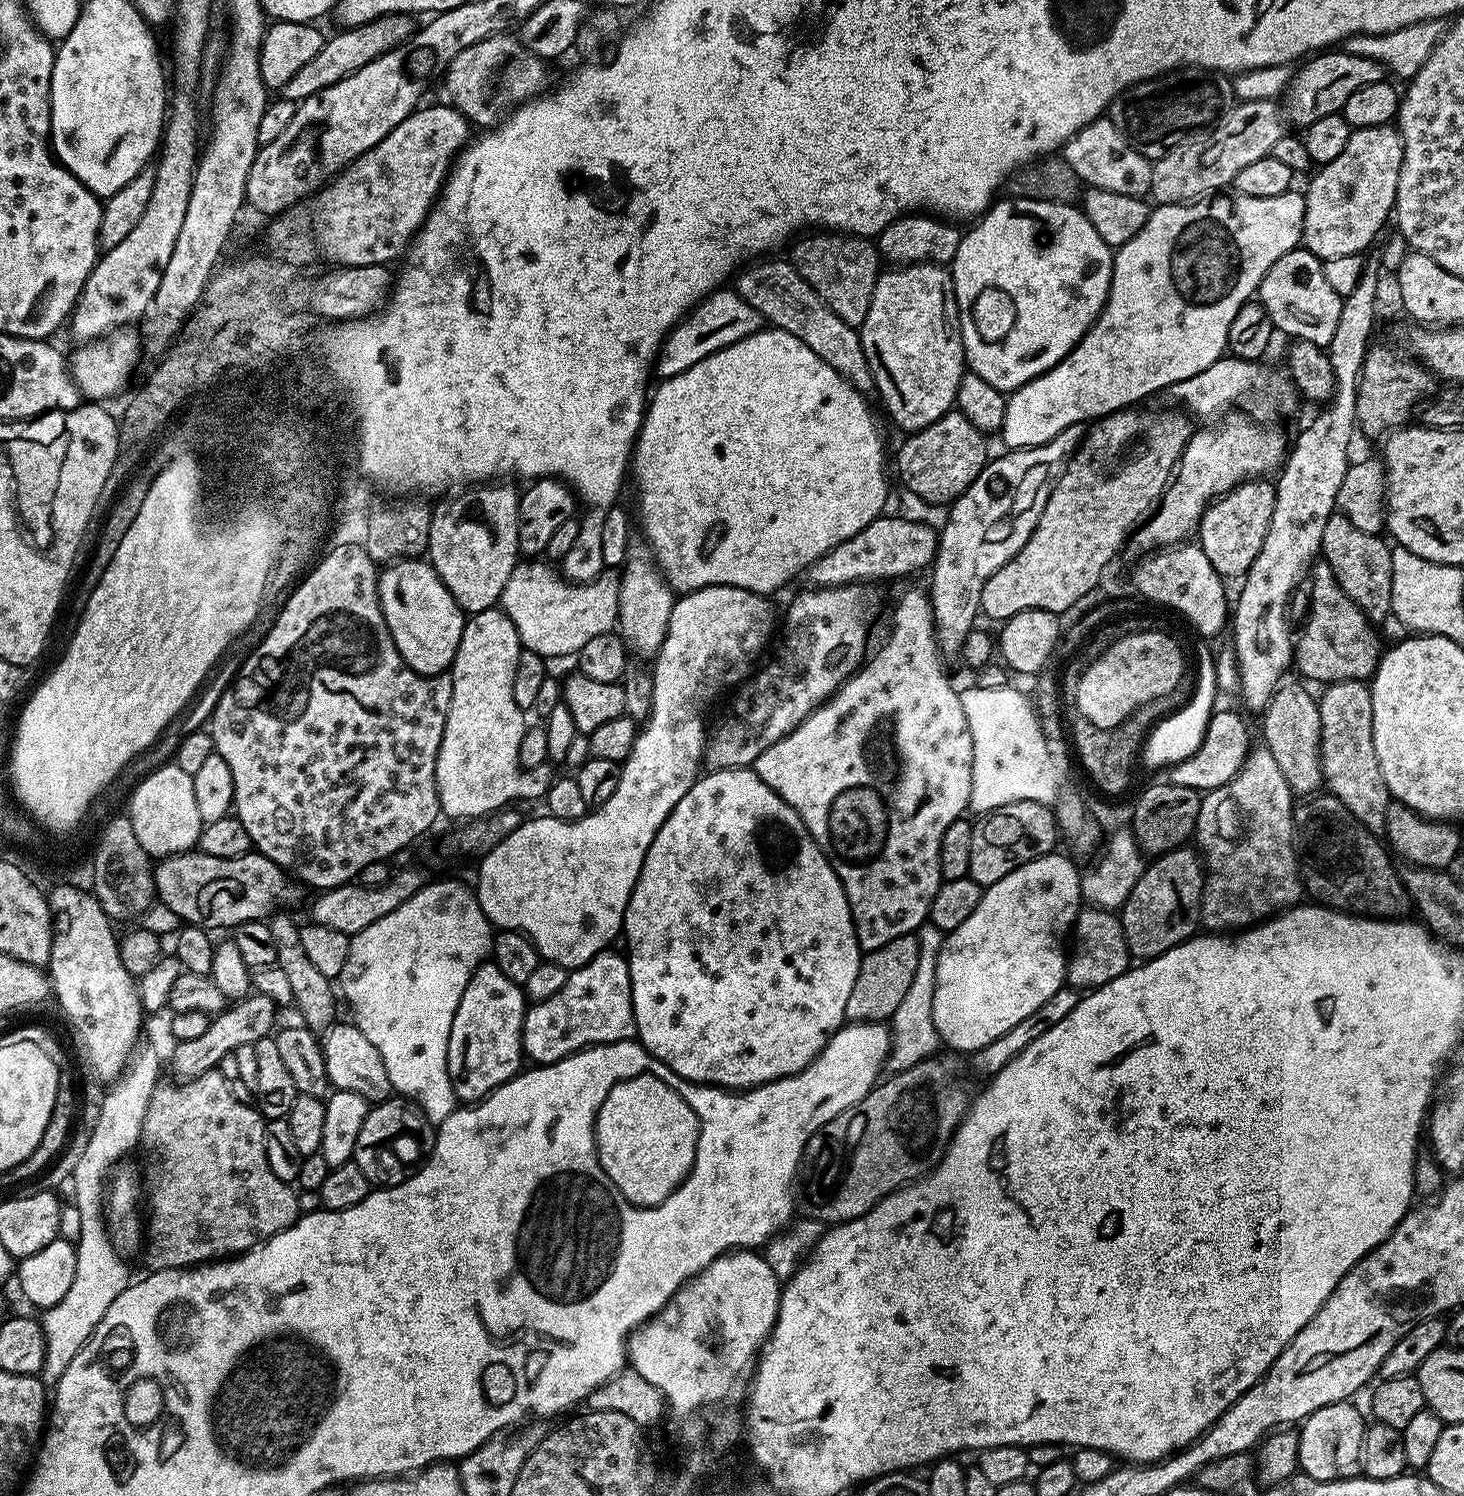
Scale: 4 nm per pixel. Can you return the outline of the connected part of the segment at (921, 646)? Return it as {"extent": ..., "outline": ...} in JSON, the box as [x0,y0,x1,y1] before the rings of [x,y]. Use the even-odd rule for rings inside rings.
{"extent":[754,588,974,953],"outline":[[[908,588],[897,598],[896,605],[892,608],[892,625],[888,628],[888,637],[885,638],[884,645],[876,653],[874,652],[871,653],[867,663],[857,668],[834,695],[813,709],[796,728],[782,738],[778,738],[774,746],[762,750],[754,765],[758,778],[762,778],[762,782],[766,782],[766,786],[770,786],[770,790],[777,792],[780,799],[786,801],[789,808],[796,811],[796,816],[802,818],[806,830],[810,830],[814,842],[818,842],[822,854],[826,854],[830,866],[838,874],[848,899],[861,953],[878,950],[886,946],[886,942],[894,942],[894,938],[911,936],[928,920],[930,906],[942,883],[940,875],[942,836],[955,820],[961,819],[969,811],[968,803],[972,793],[974,770],[974,742],[970,738],[966,710],[962,710],[958,688],[948,681],[948,676],[944,673],[946,660],[936,641],[932,598],[925,589],[923,592],[920,588]]]}

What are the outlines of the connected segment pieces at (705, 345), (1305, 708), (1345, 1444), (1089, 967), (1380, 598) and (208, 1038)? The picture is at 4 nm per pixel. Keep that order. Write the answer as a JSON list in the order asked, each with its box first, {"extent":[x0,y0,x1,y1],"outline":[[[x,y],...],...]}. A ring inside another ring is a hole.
[{"extent":[654,290,762,378],"outline":[[[717,290],[705,296],[687,316],[683,316],[668,331],[668,336],[660,345],[659,354],[656,355],[654,372],[655,375],[658,374],[657,377],[667,378],[682,374],[690,370],[690,366],[702,362],[702,358],[760,331],[762,327],[760,312],[734,290],[724,291]]]},{"extent":[1262,679,1324,798],"outline":[[[1281,679],[1262,713],[1264,719],[1263,747],[1274,754],[1274,762],[1282,769],[1282,778],[1290,790],[1300,798],[1307,798],[1321,791],[1324,771],[1320,761],[1320,705],[1299,679]]]},{"extent":[1298,1402,1366,1480],"outline":[[[1345,1402],[1322,1406],[1322,1410],[1314,1410],[1314,1414],[1299,1425],[1298,1468],[1303,1475],[1315,1480],[1349,1480],[1351,1476],[1361,1475],[1360,1459],[1366,1419],[1354,1405]]]},{"extent":[1067,906,1130,990],"outline":[[[1095,906],[1081,907],[1076,916],[1074,937],[1076,945],[1071,945],[1068,956],[1067,983],[1077,990],[1101,988],[1106,982],[1118,978],[1130,967],[1130,953],[1120,917],[1115,911]]]},{"extent":[1320,514,1392,622],"outline":[[[1333,514],[1330,522],[1326,522],[1320,543],[1323,563],[1334,570],[1338,586],[1372,622],[1389,619],[1392,610],[1392,548],[1384,545],[1380,539],[1379,535],[1371,536],[1358,530],[1350,518]]]},{"extent":[172,994,278,1082],"outline":[[[249,994],[244,999],[235,1001],[225,1010],[215,1013],[211,1017],[209,1026],[198,1038],[172,1044],[172,1072],[176,1075],[173,1077],[180,1082],[193,1080],[213,1071],[222,1062],[222,1058],[240,1050],[236,1048],[251,1049],[252,1045],[257,1044],[273,1031],[272,1023],[276,1020],[276,1013],[278,1013],[276,1002],[270,997],[259,994]]]}]

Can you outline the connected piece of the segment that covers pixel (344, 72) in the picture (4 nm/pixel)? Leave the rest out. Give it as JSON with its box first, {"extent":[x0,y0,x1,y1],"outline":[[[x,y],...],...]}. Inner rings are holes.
{"extent":[282,12,418,102],"outline":[[[391,12],[389,16],[380,16],[377,20],[360,24],[356,28],[344,28],[337,36],[329,35],[322,50],[318,50],[318,54],[314,54],[314,58],[310,58],[310,62],[306,62],[302,70],[298,70],[286,81],[282,96],[299,102],[310,98],[310,94],[318,94],[318,90],[326,90],[326,86],[334,86],[342,78],[366,66],[366,62],[374,62],[374,58],[406,43],[418,27],[417,21],[412,20],[415,19],[409,13]]]}

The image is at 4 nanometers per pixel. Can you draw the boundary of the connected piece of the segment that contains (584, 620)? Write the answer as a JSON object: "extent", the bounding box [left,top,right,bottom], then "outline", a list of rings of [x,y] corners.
{"extent":[499,558,618,658],"outline":[[[524,558],[510,574],[510,582],[500,595],[499,607],[514,622],[521,645],[527,651],[545,658],[551,656],[575,657],[598,634],[613,631],[618,624],[618,606],[615,587],[608,588],[604,578],[589,584],[563,580],[552,568],[547,568],[536,558]]]}

